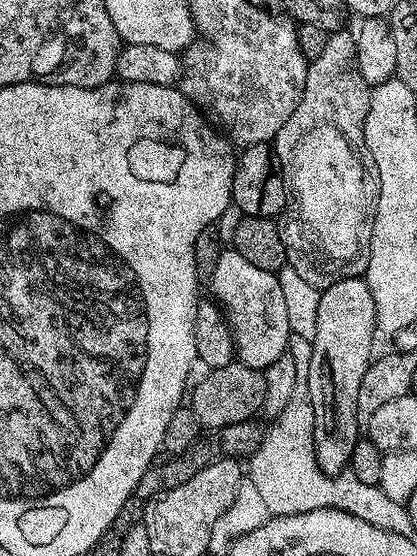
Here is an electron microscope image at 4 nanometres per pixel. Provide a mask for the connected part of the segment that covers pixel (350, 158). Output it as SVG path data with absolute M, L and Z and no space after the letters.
M347 30L330 33L325 50L308 63L307 81L303 83L299 103L273 141L279 171L283 174L283 187L289 197L289 207L285 212L287 221L281 224L287 264L297 270L305 282L320 290L350 276L363 276L371 257L371 231L375 221L375 203L379 200L379 181L365 178L362 166L365 152L360 133L347 132L347 124L343 121L362 122L367 117L370 101L371 88L365 78L361 78L359 63L355 61L354 35Z

